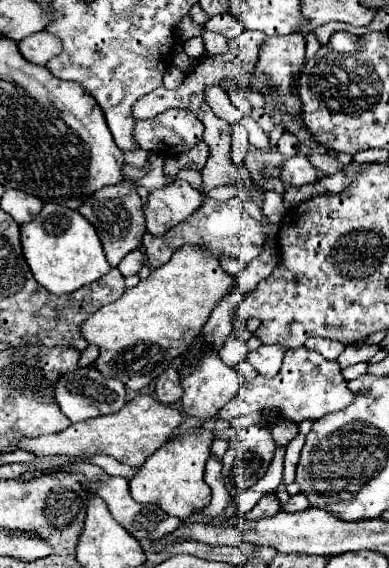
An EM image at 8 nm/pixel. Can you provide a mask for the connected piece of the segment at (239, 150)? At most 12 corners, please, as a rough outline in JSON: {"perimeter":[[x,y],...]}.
{"perimeter":[[233,123],[233,161],[243,165],[247,155],[247,131]]}

